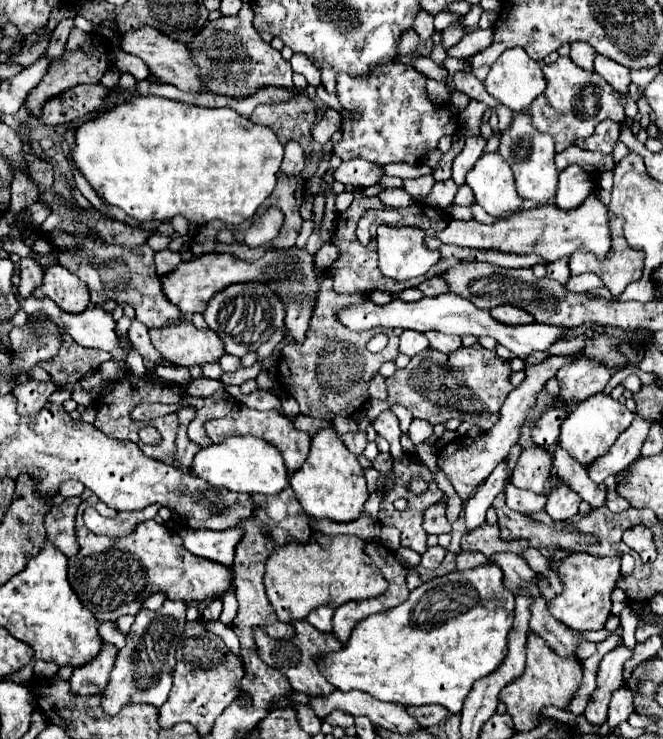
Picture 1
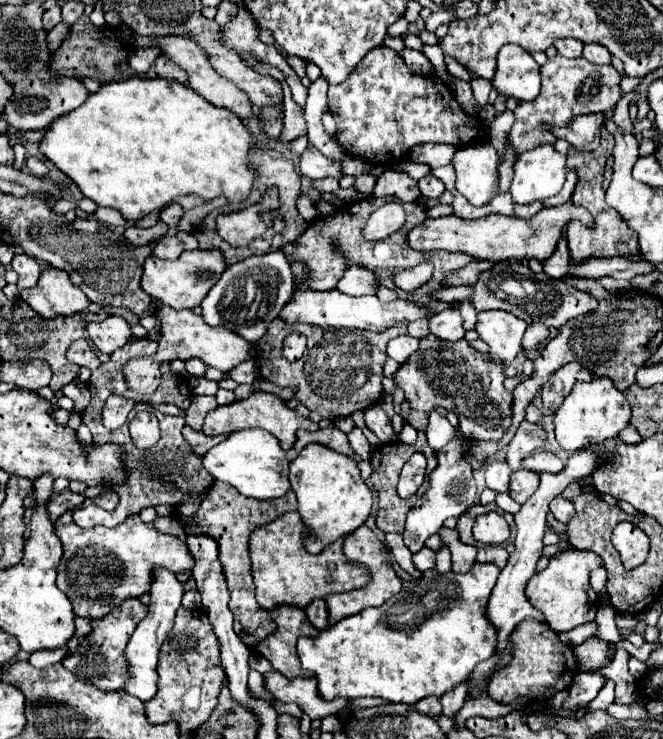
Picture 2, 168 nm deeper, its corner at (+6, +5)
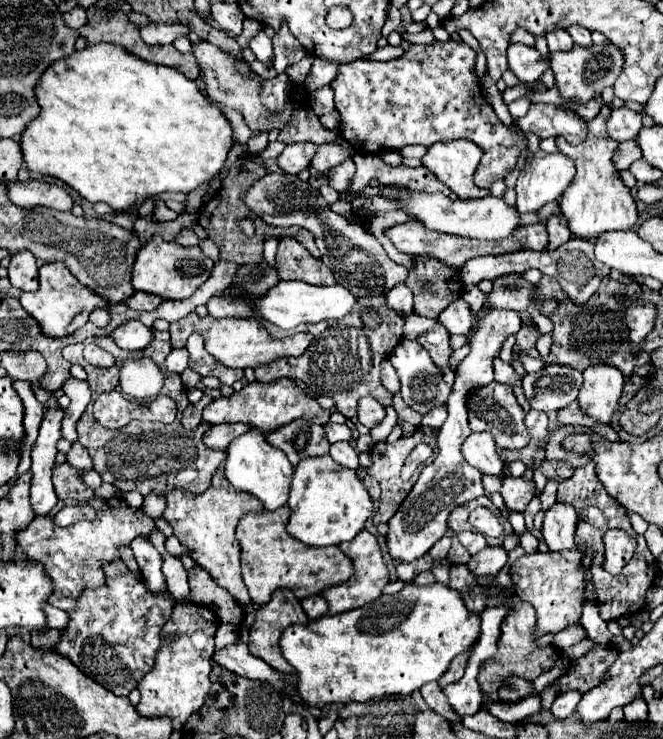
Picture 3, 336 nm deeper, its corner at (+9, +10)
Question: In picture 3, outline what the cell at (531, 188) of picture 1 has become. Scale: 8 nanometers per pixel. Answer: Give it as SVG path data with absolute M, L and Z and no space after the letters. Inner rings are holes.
M539 150L531 162L525 164L517 178L517 210L539 212L547 202L555 202L571 186L575 166L561 152L547 154Z

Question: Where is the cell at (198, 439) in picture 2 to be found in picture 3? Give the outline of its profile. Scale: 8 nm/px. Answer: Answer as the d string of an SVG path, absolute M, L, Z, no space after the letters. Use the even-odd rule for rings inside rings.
M217 424L209 428L209 432L203 436L203 442L213 450L223 450L227 444L231 444L231 440L245 434L247 430L251 430L249 424Z

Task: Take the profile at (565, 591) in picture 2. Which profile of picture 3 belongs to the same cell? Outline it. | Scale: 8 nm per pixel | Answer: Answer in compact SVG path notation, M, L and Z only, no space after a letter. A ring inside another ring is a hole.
M567 550L555 554L531 554L521 556L511 564L511 584L515 584L515 594L521 600L527 600L537 610L537 624L533 628L535 636L557 634L569 624L575 624L581 618L583 608L583 572L579 570L581 552Z

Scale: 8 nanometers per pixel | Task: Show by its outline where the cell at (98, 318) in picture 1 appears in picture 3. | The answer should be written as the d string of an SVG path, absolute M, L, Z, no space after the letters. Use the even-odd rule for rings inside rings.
M131 320L123 326L119 326L113 334L111 340L115 340L115 344L123 350L129 352L143 352L151 342L153 342L153 332L151 328L139 324L137 320Z

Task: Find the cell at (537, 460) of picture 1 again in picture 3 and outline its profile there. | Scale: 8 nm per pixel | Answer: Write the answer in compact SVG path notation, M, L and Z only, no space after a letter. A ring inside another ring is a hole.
M507 476L501 486L501 496L505 500L505 506L513 512L525 512L527 504L531 502L535 494L535 482L527 482L523 478L511 478Z

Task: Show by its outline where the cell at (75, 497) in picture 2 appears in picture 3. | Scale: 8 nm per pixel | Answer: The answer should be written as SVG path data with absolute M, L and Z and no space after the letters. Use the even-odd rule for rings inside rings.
M69 462L53 466L53 486L61 500L75 498L79 502L87 502L89 498L93 498L93 488L83 482L81 472L75 470Z

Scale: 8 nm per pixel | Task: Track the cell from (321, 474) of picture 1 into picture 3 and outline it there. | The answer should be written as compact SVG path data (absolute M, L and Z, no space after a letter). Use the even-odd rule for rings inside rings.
M331 456L301 460L295 468L291 494L291 518L287 532L307 546L339 546L353 540L373 512L373 502L357 476L357 470L337 464Z

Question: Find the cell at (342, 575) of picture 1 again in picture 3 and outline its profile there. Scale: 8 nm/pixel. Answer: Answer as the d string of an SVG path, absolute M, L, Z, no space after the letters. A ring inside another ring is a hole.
M289 506L275 512L249 512L239 518L237 540L241 544L243 582L253 604L267 604L277 588L289 588L299 600L317 596L329 586L345 582L353 574L351 560L337 548L311 548L295 540L287 530Z

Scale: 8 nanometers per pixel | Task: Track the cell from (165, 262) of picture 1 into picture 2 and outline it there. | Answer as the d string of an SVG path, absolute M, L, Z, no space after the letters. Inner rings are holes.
M164 237L154 245L154 255L160 259L178 259L184 251L184 245L176 237Z

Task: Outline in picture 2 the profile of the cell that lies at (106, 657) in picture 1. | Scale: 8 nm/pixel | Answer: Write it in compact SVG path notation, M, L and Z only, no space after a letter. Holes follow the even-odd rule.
M126 599L124 603L118 605L118 609L114 609L106 617L92 621L94 631L86 637L84 643L78 645L74 655L62 659L62 665L68 671L72 671L74 677L78 677L78 681L82 681L82 683L96 685L98 689L104 689L104 691L122 689L124 681L128 679L128 663L124 657L124 647L126 647L134 627L146 613L148 613L148 609L140 603L140 599Z

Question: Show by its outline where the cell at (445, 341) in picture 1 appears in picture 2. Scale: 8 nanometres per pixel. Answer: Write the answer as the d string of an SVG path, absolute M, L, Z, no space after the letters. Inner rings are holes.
M450 307L450 309L444 309L440 311L438 315L430 317L430 333L434 333L436 337L442 337L444 341L458 341L464 337L464 327L462 327L462 319L460 319L460 313L458 309Z

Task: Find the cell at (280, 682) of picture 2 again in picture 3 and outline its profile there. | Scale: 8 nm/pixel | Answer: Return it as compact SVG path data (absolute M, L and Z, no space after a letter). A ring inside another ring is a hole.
M235 640L233 644L227 644L225 648L217 650L213 654L213 662L217 662L219 666L223 666L223 668L239 674L239 676L269 682L279 692L283 692L285 684L293 684L293 686L297 684L295 676L275 672L269 664L265 664L257 656L251 656L251 652L243 640Z

